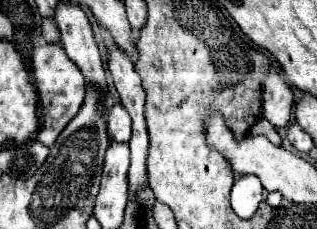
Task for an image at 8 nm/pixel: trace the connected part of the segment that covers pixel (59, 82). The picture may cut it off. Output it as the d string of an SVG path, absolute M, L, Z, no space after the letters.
M49 43L35 47L31 57L31 69L41 105L41 125L35 133L35 139L41 141L43 145L53 145L59 133L65 129L65 125L77 115L77 111L83 105L85 99L83 75L79 75L79 67L71 63L71 59L65 55L61 45L49 45Z

